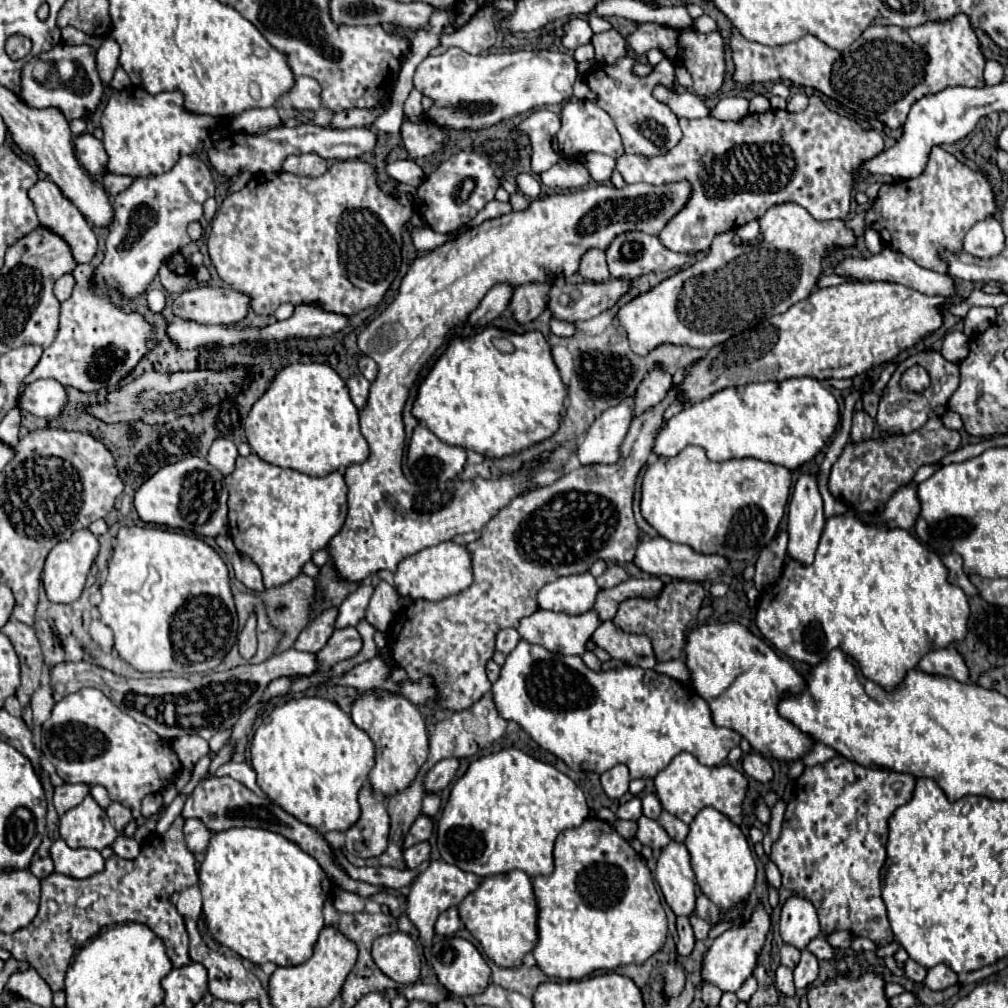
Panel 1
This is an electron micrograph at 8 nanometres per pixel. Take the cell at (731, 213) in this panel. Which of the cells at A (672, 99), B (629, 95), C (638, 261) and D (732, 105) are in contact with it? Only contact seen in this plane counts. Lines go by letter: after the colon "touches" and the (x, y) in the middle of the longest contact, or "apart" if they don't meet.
A: touches (693, 118)
B: touches (660, 154)
C: touches (674, 251)
D: touches (727, 120)

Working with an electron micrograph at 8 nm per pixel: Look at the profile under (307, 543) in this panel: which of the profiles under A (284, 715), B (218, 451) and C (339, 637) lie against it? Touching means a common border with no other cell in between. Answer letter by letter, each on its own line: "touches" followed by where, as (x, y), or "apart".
A: apart
B: touches (234, 467)
C: apart

